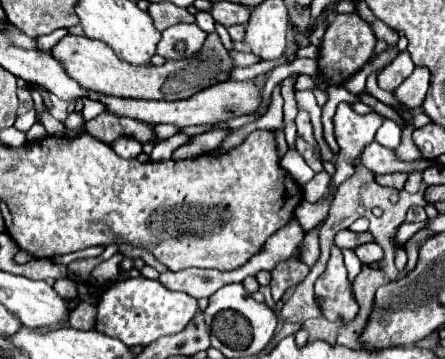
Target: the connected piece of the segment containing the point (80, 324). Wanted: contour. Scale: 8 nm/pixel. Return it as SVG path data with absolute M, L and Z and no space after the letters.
M85 301L79 303L69 316L69 325L78 330L91 330L95 326L97 309Z

